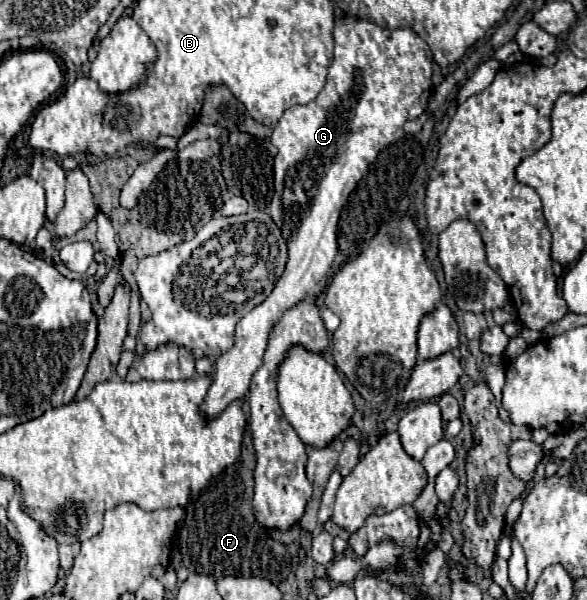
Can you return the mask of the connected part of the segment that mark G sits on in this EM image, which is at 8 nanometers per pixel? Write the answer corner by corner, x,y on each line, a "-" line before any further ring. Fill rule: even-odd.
339,16
335,18
333,36
335,36
335,58
331,62
329,78
321,94
305,106
287,108
271,134
271,142
277,146
279,152
273,164
275,194
271,198
269,214
273,222
279,226
287,242
289,256
287,256
285,270
277,280
273,292
265,298
265,302
255,306
237,322
235,344
231,346
231,350
227,350
227,354
221,354
215,362
213,384
207,392
205,402
201,404
203,416
215,418
219,412
227,408
227,404
249,394
251,378
263,364
263,354
273,324
283,316
285,310
301,302
319,284
323,276
327,276
339,250
337,220
349,194
355,190
357,182
363,178
363,174
367,172
369,164
377,158
377,154
405,134
403,124
409,120
417,120
427,108
427,100
433,90
431,84
433,58
429,46
423,42
419,34
415,34
411,28
389,30
363,18

